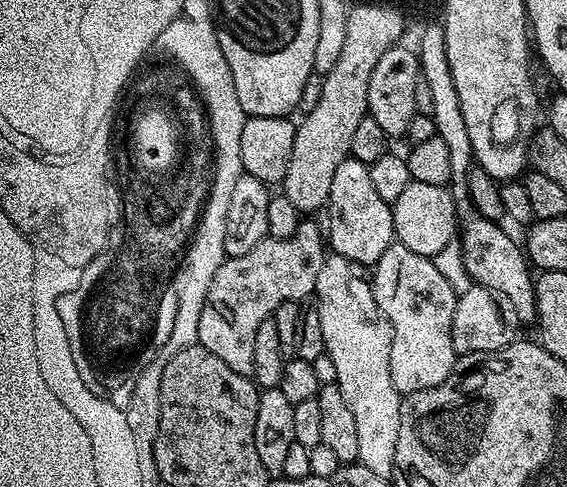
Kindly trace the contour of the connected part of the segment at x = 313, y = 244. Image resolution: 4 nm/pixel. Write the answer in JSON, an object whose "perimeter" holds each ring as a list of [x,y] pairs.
{"perimeter":[[[304,219],[294,235],[286,239],[267,236],[258,247],[246,251],[246,255],[223,260],[213,281],[204,289],[204,306],[198,309],[196,341],[210,355],[218,355],[230,371],[252,377],[254,335],[259,325],[269,320],[284,301],[308,299],[315,294],[318,271],[322,271],[325,256],[326,237],[321,226],[319,229],[312,219]]]}

